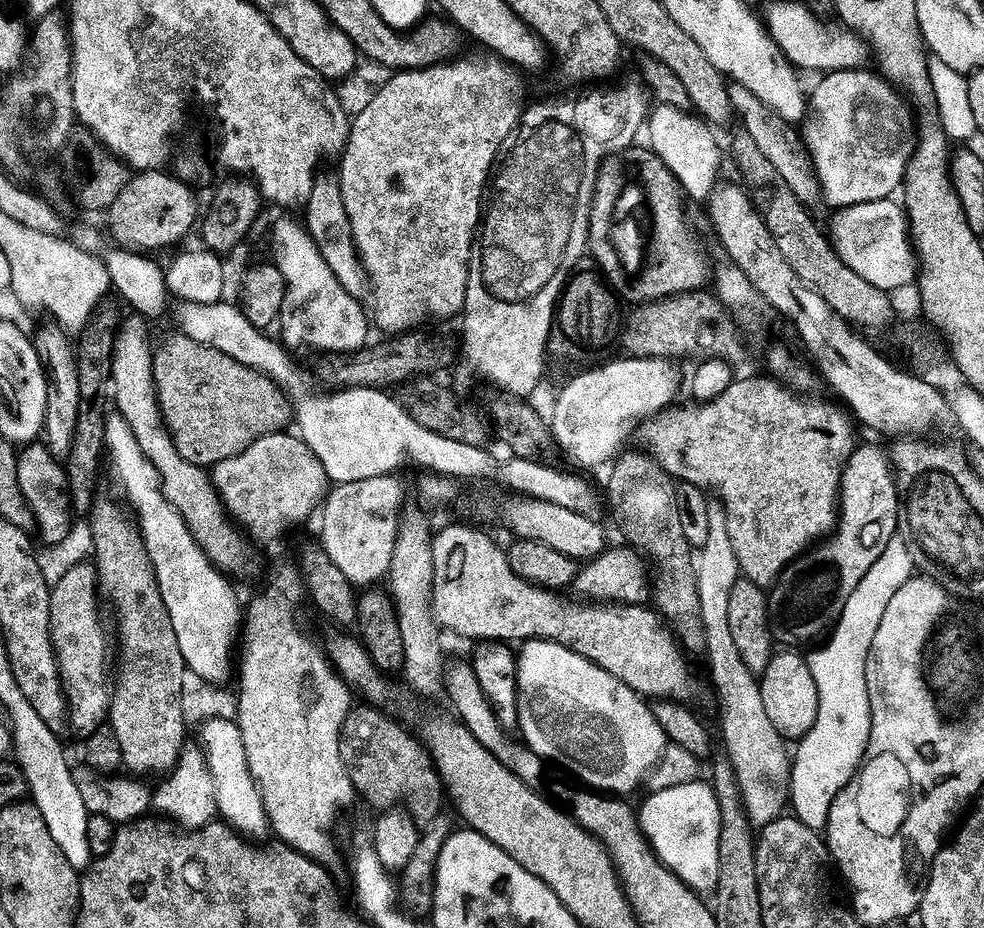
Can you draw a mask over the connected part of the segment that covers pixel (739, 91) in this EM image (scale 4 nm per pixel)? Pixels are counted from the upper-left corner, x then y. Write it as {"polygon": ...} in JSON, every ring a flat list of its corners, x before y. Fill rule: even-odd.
{"polygon":[[731,83,728,92,735,115,742,118,745,135,753,138,754,144,762,151,777,179,784,182,783,187,805,206,813,206,812,204,816,202,818,204,822,196,820,183,812,169,811,161,807,158,807,153,802,149,799,133,797,131,795,133,793,131,795,129,783,117,775,114,744,85]]}

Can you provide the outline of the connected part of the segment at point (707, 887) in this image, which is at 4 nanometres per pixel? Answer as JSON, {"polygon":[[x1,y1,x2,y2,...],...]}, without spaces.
{"polygon":[[695,778,686,784,670,786,669,789,649,791,645,800,638,804,640,831,648,837,652,851,672,872,675,872,689,888,697,893,711,893,719,882,719,828,720,812,718,798,711,783,704,784]]}

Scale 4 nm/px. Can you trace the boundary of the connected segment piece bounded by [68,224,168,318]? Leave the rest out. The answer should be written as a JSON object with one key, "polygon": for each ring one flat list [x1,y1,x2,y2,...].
{"polygon":[[78,224,70,233,68,239,77,246,78,250,97,257,103,261,108,272,111,287,133,307,132,310,146,318,158,315,166,306,168,299,167,277,161,268,152,260,153,257,143,253,125,250,118,246,108,245,107,239,100,231,90,224]]}

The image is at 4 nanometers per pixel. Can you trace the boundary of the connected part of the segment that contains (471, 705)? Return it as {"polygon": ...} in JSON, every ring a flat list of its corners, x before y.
{"polygon":[[449,663,443,669,443,683,446,685,448,700,452,703,453,710,457,712,453,713,460,723,470,730,470,734,474,734,474,738,478,738,478,742,482,742,482,746,486,746,486,750,490,750,490,754,494,754,494,758,498,758,498,762,502,762,502,766,511,770,523,784,529,784,534,790,543,789,544,767,546,767,544,757,538,755,533,748,529,748,519,739,516,741,508,737,511,736,509,729,498,722,492,704,487,700,486,694,478,684,478,678,472,672,471,663,452,665]]}

